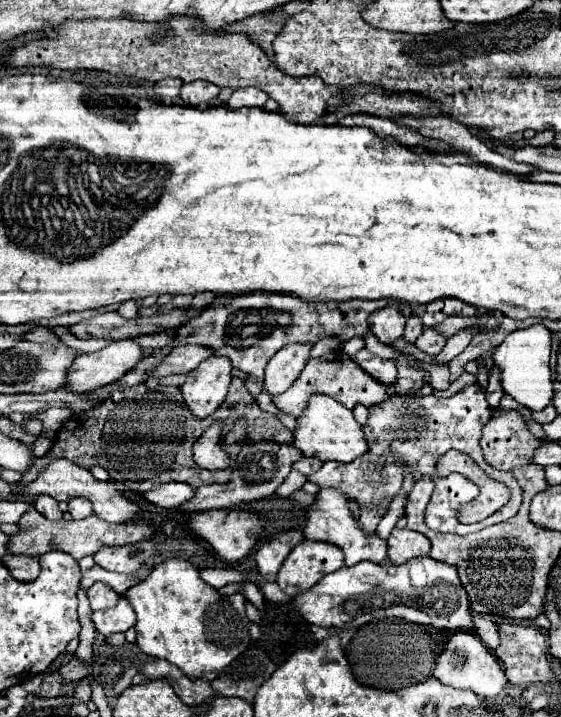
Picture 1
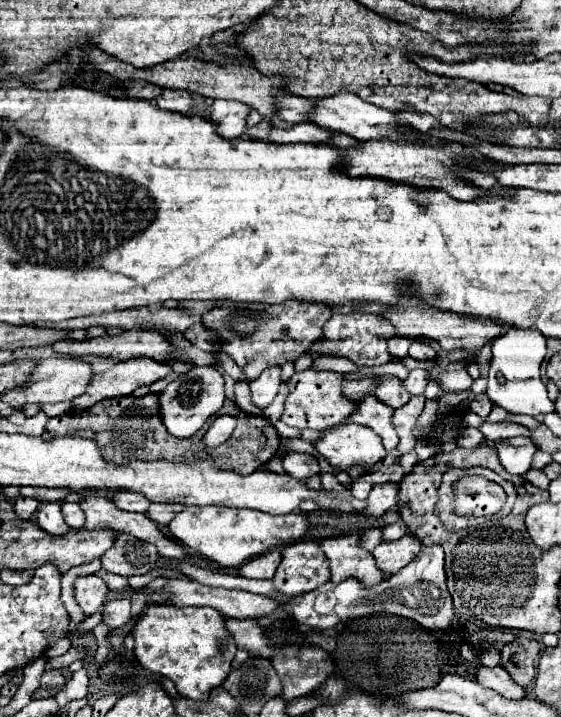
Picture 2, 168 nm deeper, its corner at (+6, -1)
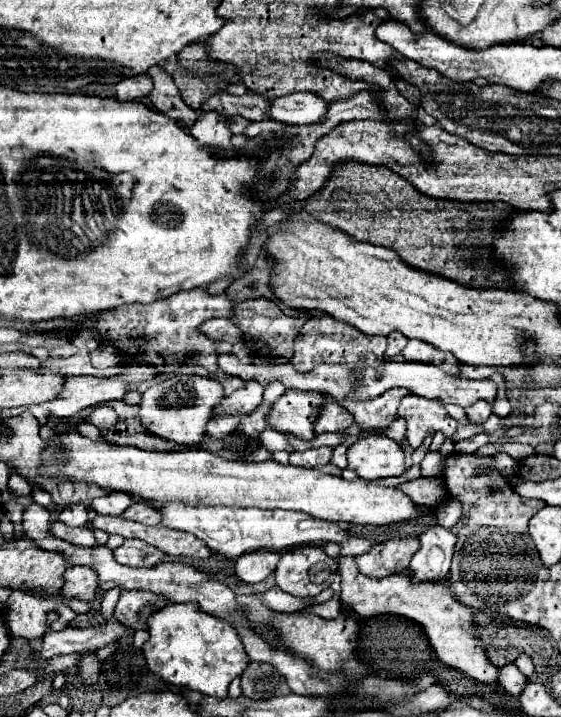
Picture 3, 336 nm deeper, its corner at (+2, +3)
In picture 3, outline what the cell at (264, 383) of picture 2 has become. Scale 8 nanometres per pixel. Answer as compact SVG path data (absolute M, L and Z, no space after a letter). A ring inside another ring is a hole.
M255 379L245 381L241 389L233 391L231 395L227 395L221 401L221 405L215 409L215 413L221 413L221 411L225 411L225 413L239 413L239 411L251 413L261 403L263 391L265 391L265 387L259 381L255 381Z

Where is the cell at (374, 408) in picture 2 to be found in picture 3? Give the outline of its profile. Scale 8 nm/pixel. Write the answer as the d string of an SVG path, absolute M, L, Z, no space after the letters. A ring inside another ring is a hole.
M335 401L327 403L321 411L321 417L315 423L315 433L325 433L325 431L343 431L347 429L347 423L341 423L341 411L343 407Z

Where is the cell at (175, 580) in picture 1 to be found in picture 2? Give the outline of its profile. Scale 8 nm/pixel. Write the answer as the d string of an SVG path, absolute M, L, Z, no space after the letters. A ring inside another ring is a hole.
M149 605L135 631L135 657L157 675L171 679L183 697L207 701L209 693L219 687L237 653L233 637L225 629L223 615L211 607L157 607Z

